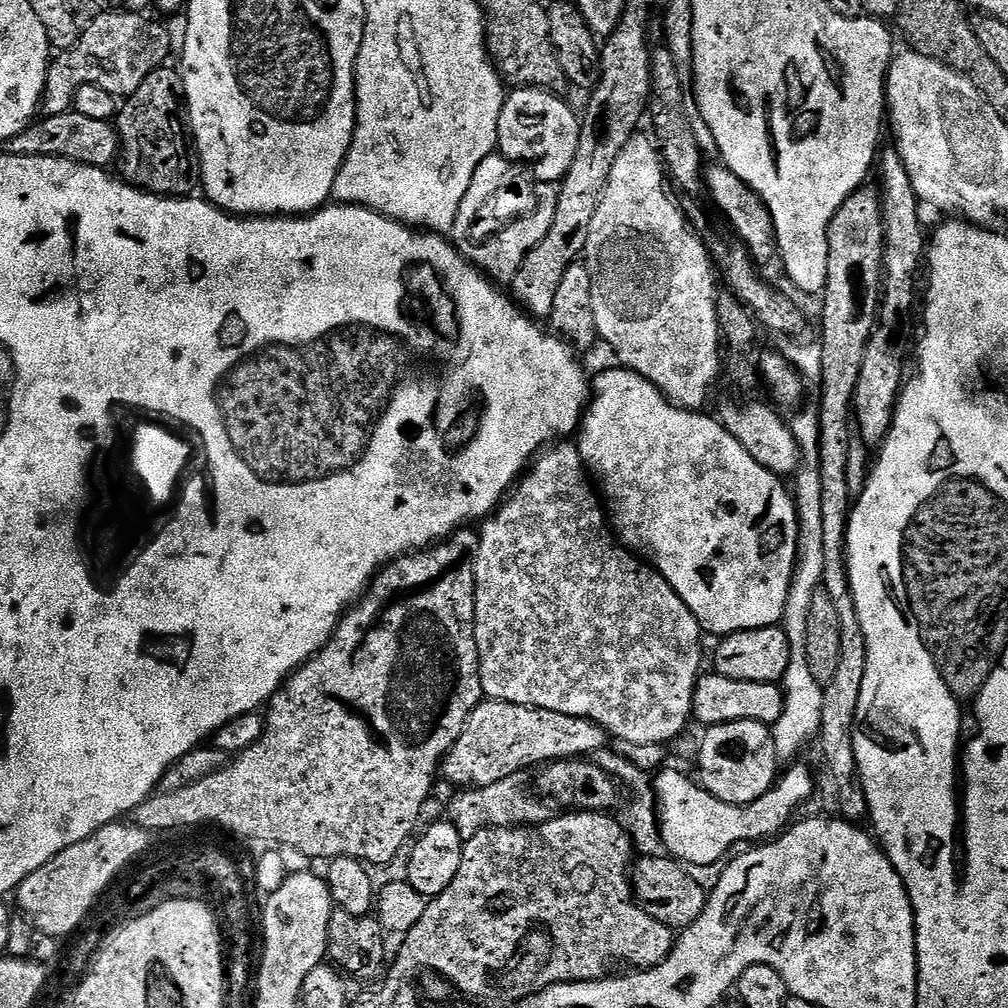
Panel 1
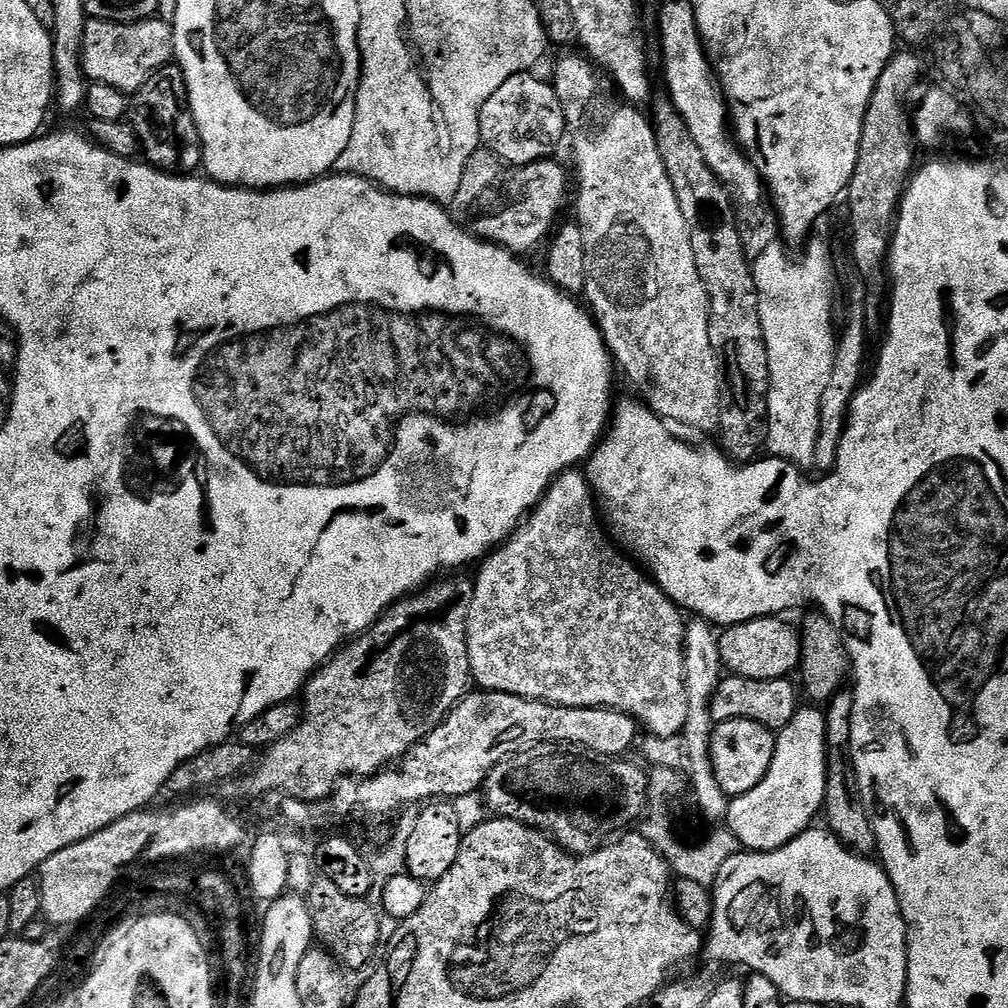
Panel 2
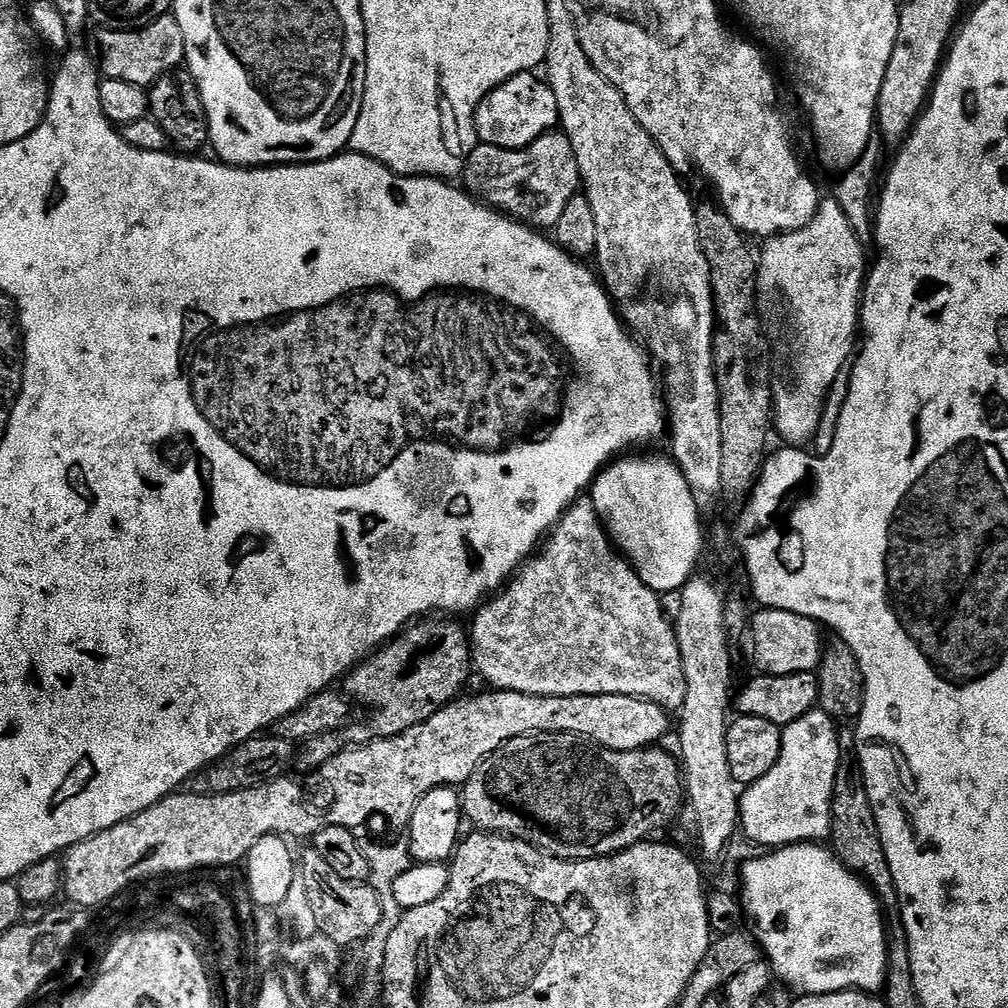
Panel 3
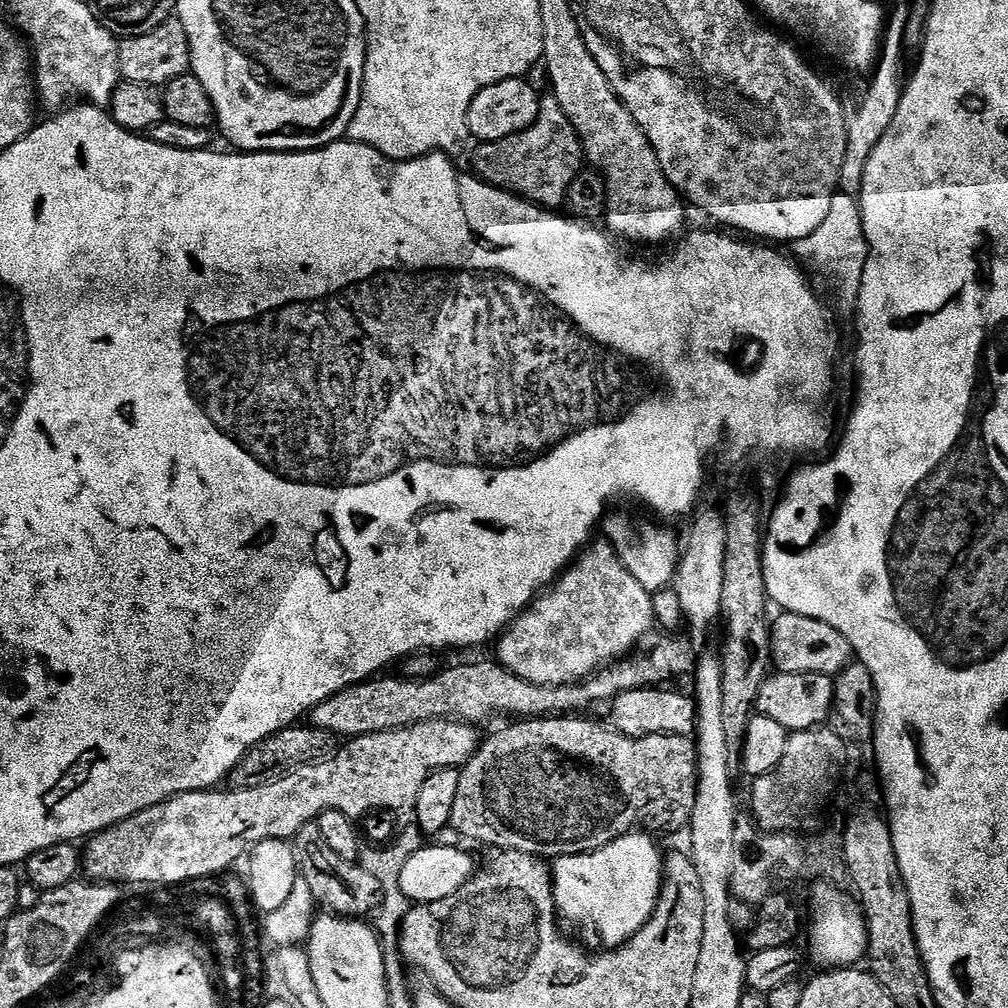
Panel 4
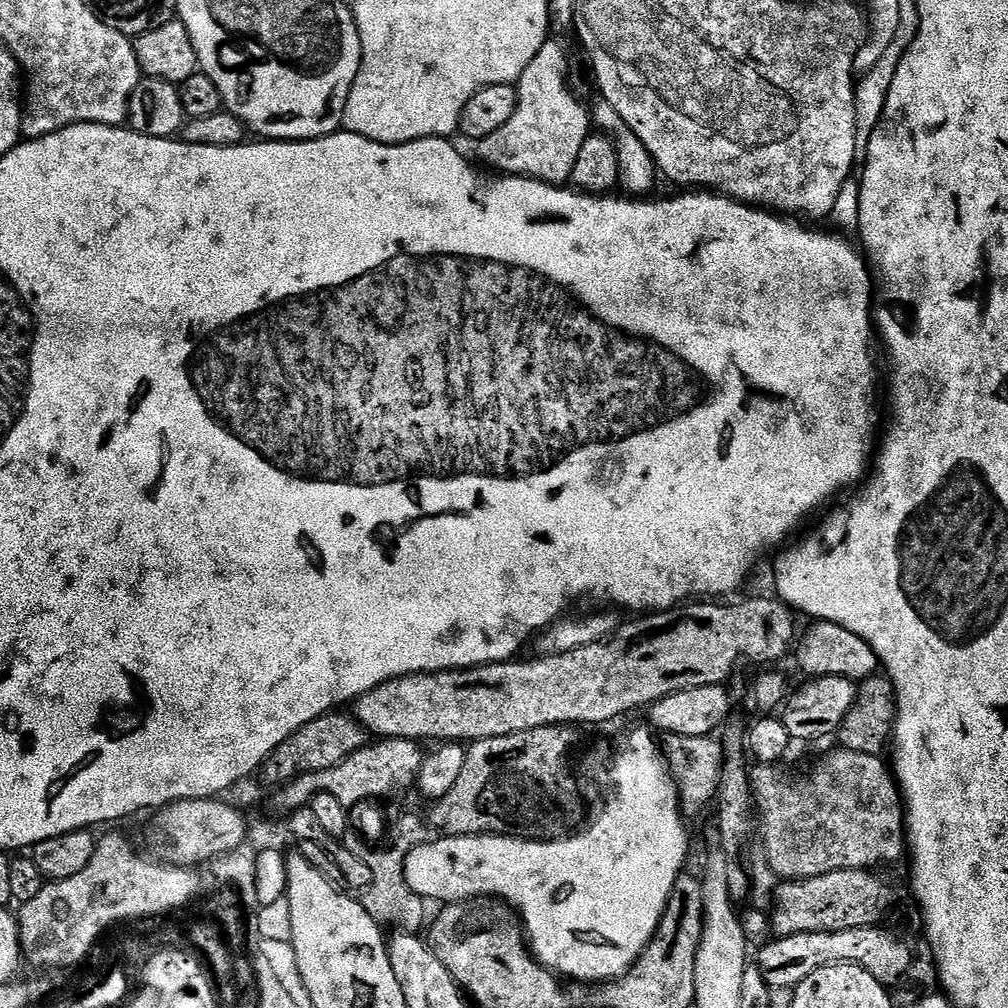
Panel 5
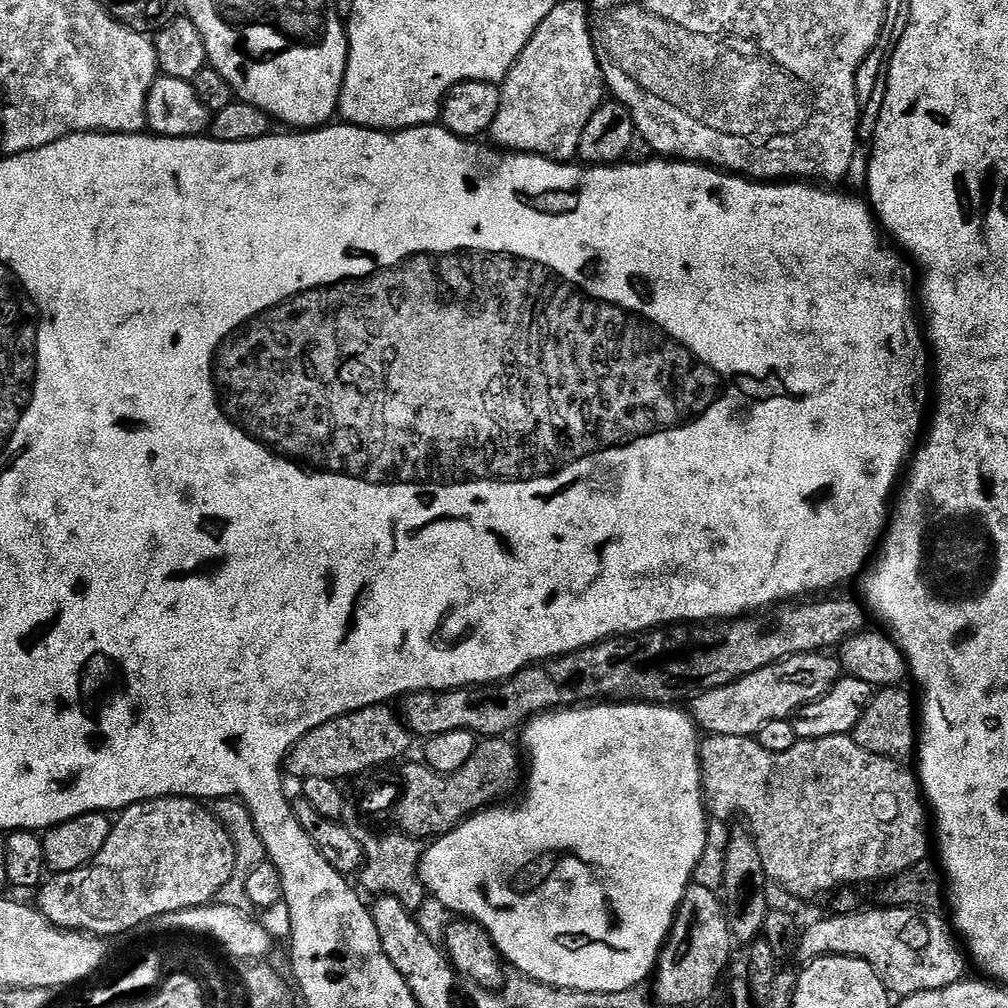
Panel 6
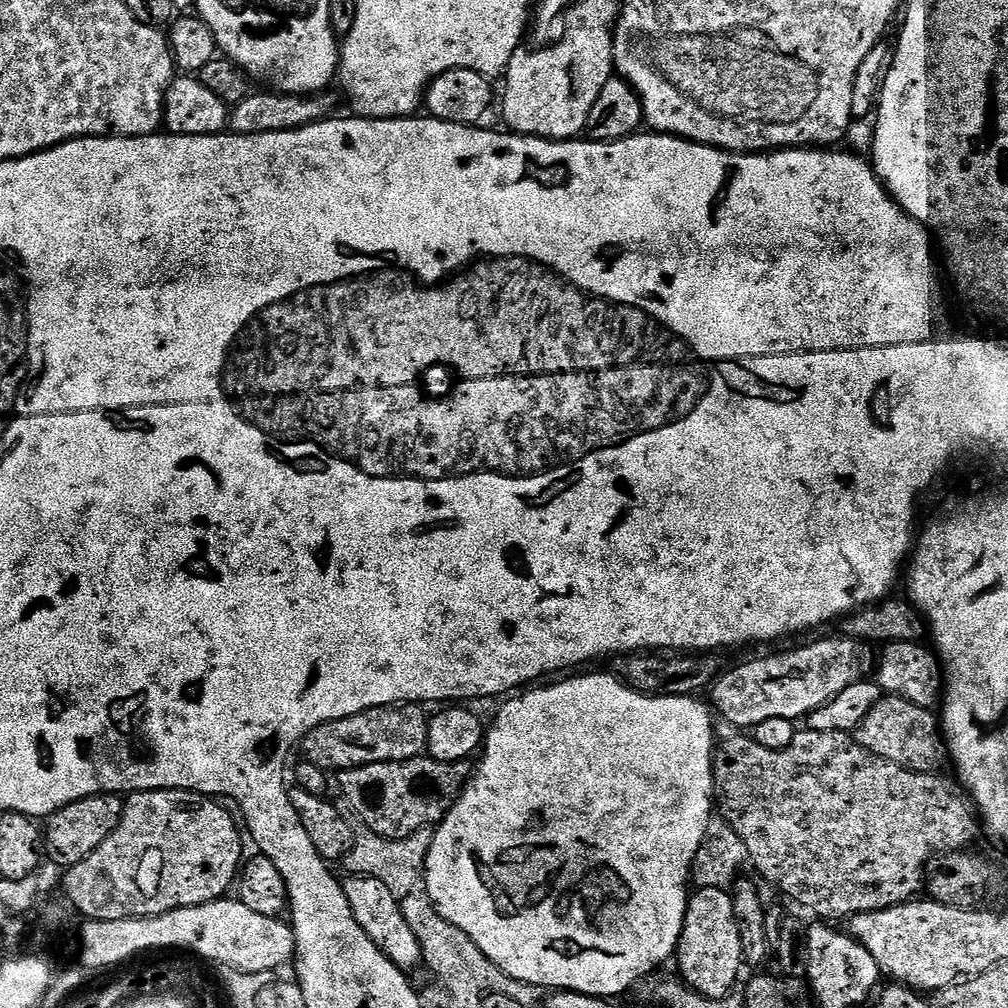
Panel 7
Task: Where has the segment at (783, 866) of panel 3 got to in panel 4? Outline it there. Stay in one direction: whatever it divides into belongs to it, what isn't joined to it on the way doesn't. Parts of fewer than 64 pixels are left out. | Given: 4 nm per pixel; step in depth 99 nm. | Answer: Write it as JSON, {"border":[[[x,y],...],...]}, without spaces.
{"border":[[[820,886],[812,896],[812,925],[808,928],[808,952],[820,970],[835,970],[837,968],[851,968],[859,965],[868,954],[868,931],[864,914],[860,905],[851,895],[846,895],[841,889],[833,886]]]}

